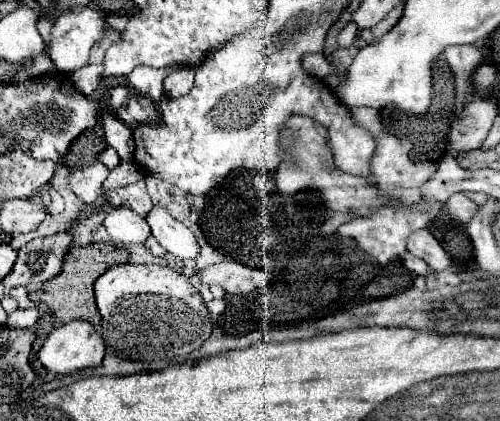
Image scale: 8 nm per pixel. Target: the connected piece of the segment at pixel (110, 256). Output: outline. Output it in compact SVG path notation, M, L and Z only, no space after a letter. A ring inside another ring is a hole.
M90 243L86 247L74 247L70 249L70 253L66 253L62 271L56 277L52 277L52 281L44 283L42 291L38 293L38 301L48 305L56 321L68 323L72 319L84 319L84 321L90 321L92 325L98 325L100 313L96 309L92 285L96 277L102 273L102 269L108 269L110 265L116 265L116 263L124 263L126 259L128 259L128 253L122 247L116 247L114 243L98 243L98 245Z

